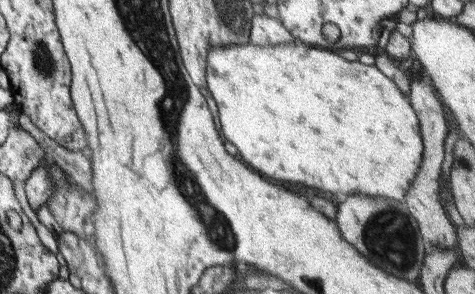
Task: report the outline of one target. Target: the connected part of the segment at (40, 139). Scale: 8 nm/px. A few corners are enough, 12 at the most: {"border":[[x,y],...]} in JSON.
{"border":[[34,127],[46,155],[83,189],[92,191],[92,162]]}

